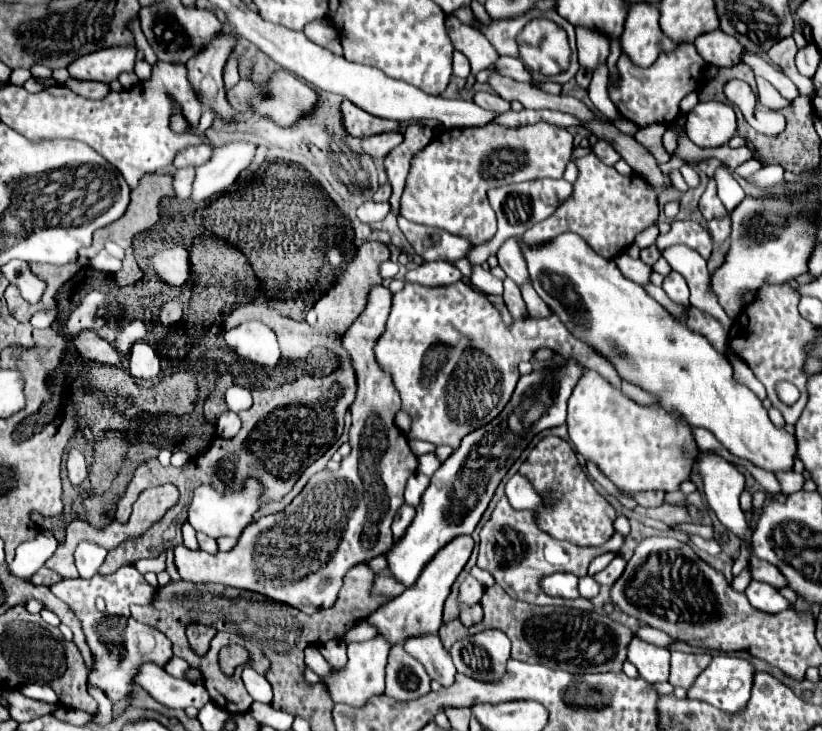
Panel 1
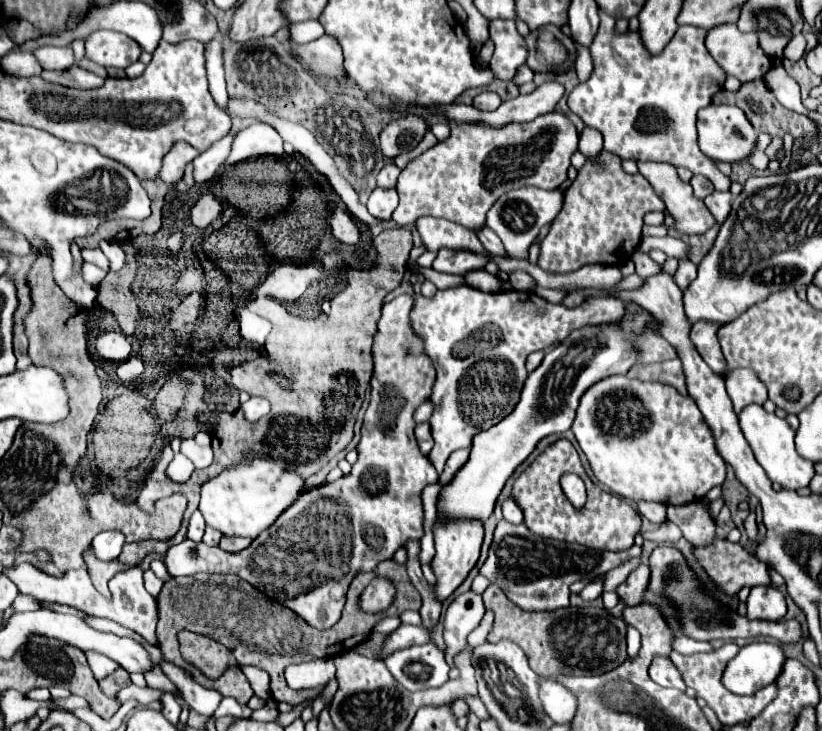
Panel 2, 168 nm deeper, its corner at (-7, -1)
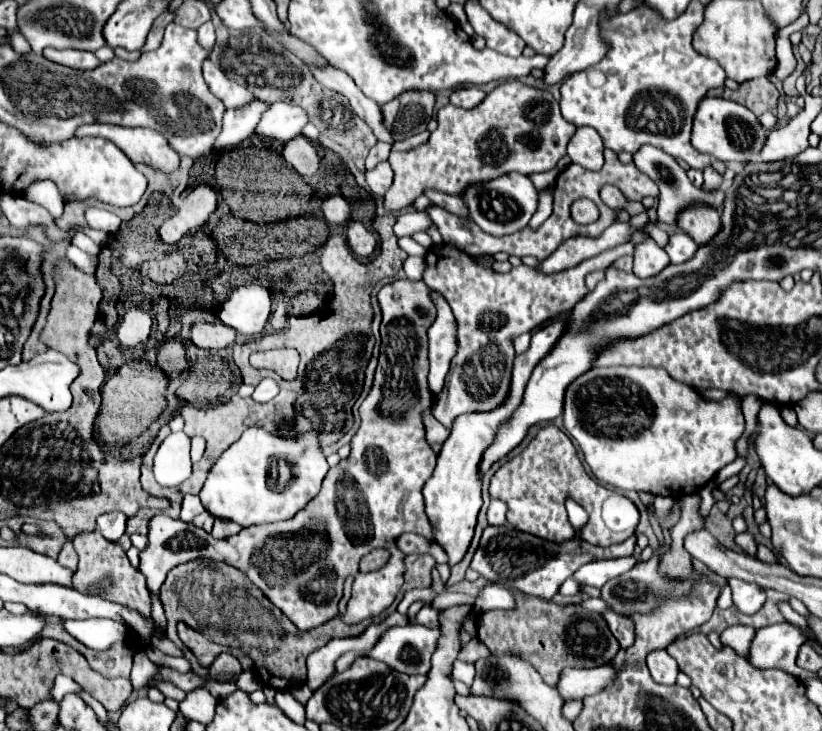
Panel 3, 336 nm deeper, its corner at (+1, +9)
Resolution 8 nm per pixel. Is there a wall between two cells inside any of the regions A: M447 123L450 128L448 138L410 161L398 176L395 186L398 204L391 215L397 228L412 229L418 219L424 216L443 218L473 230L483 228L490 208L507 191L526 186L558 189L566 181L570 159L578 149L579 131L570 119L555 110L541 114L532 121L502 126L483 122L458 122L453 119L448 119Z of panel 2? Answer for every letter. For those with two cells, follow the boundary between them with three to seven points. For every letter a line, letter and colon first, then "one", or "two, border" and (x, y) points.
A: one

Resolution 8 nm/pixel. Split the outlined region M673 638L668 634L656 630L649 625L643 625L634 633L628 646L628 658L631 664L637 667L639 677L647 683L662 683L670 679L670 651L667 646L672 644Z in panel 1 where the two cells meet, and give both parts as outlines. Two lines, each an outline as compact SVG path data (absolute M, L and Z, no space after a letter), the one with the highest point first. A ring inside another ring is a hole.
M643 625L634 633L634 637L655 644L657 646L667 647L672 644L673 638L669 637L668 634L656 630L649 625Z
M633 637L628 646L628 658L637 667L639 677L647 683L662 683L670 679L670 651Z

